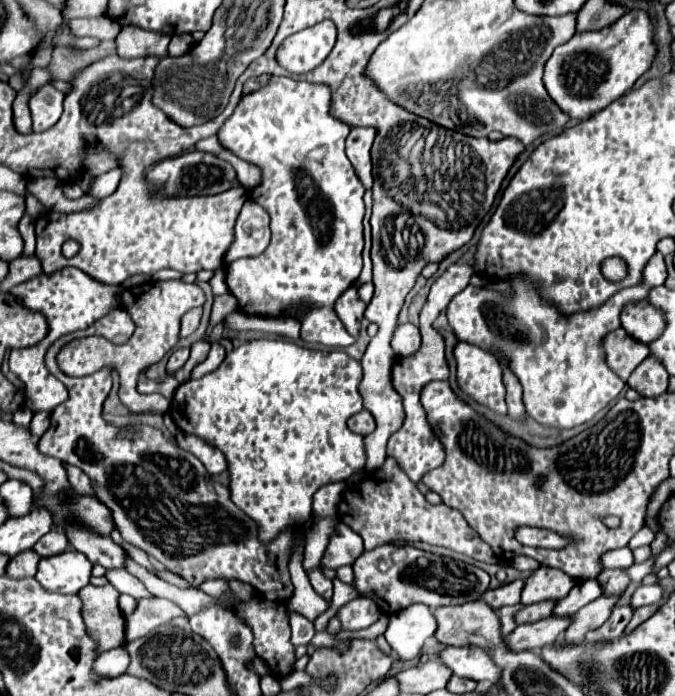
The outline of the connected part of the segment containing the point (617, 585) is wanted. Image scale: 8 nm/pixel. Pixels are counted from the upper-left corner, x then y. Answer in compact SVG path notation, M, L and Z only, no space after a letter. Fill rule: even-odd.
M605 569L599 575L599 581L603 583L603 589L607 595L617 595L623 593L627 589L627 585L631 583L629 575L625 573L625 569Z

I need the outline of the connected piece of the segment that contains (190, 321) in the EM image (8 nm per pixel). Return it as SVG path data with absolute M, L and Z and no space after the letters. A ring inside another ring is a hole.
M203 307L201 309L191 309L187 315L183 315L183 319L181 319L181 337L189 337L199 327L201 315L203 315Z

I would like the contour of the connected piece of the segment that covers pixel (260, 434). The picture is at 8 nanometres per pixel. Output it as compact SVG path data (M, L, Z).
M253 339L249 343L239 345L237 349L233 349L231 353L227 353L225 361L221 363L219 369L215 369L213 373L203 375L201 379L189 379L187 383L179 385L173 401L171 401L171 417L177 423L177 427L185 433L193 433L201 439L205 439L207 443L219 447L229 463L229 473L231 473L231 501L243 509L247 515L251 515L251 519L257 521L259 525L259 537L265 541L271 541L279 531L283 531L287 525L291 523L299 523L299 521L307 521L311 515L311 503L313 503L313 495L319 487L327 485L327 483L335 483L335 481L345 481L351 473L359 471L365 467L365 447L363 447L363 437L355 435L349 431L347 427L347 419L355 413L359 413L363 409L361 403L361 395L357 391L359 383L361 383L361 363L351 359L344 351L331 351L331 353L321 353L318 350L306 349L300 347L291 341L277 341L277 339Z

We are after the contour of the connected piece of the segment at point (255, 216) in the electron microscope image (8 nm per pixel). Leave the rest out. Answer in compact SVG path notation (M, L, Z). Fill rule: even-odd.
M247 199L241 209L241 215L235 225L235 241L225 255L225 263L231 263L241 257L257 257L261 255L271 239L269 231L269 215L267 211Z

